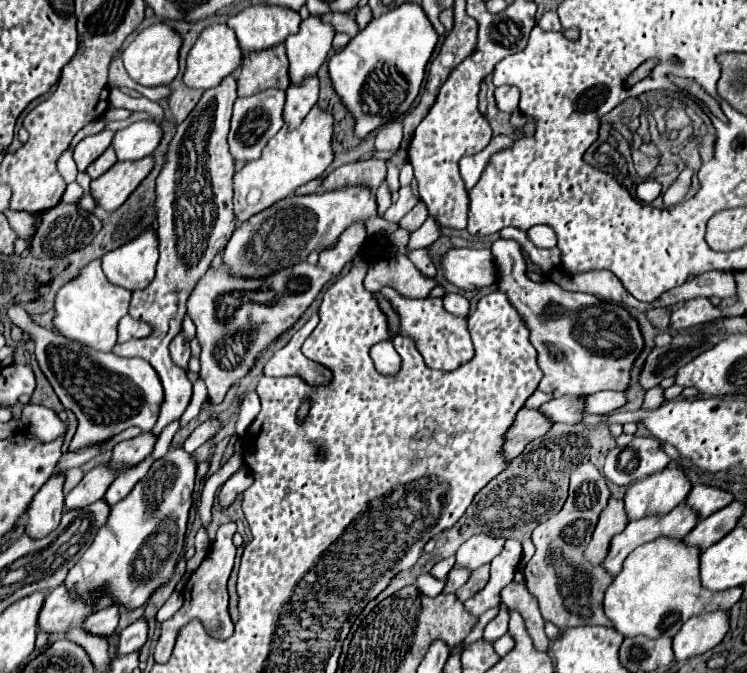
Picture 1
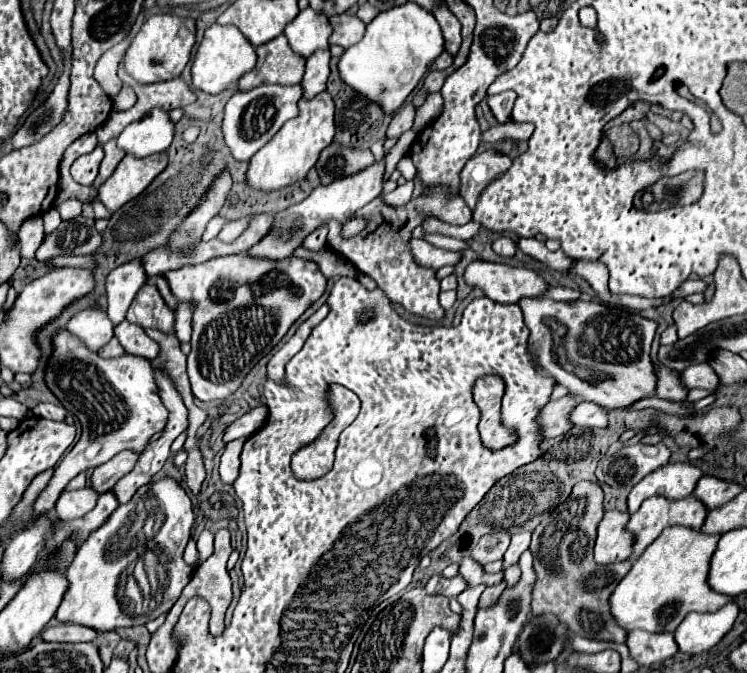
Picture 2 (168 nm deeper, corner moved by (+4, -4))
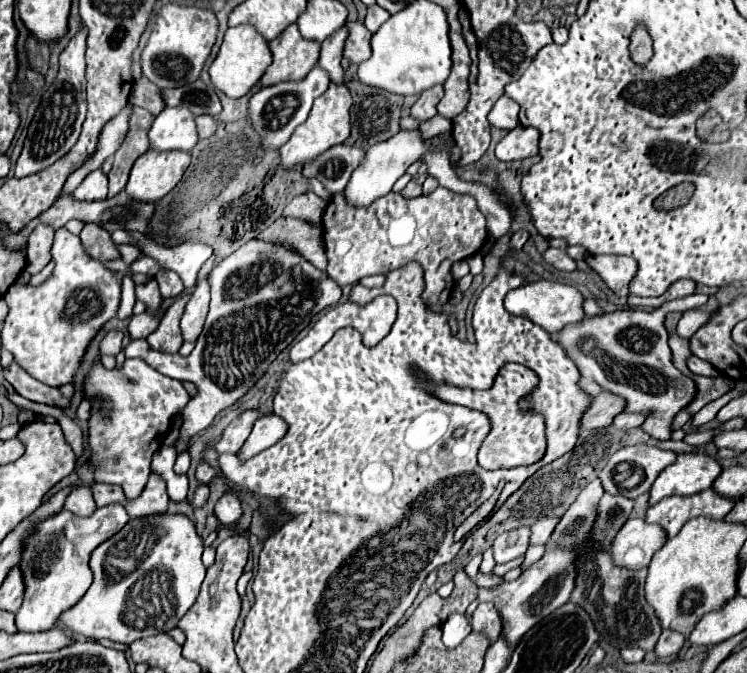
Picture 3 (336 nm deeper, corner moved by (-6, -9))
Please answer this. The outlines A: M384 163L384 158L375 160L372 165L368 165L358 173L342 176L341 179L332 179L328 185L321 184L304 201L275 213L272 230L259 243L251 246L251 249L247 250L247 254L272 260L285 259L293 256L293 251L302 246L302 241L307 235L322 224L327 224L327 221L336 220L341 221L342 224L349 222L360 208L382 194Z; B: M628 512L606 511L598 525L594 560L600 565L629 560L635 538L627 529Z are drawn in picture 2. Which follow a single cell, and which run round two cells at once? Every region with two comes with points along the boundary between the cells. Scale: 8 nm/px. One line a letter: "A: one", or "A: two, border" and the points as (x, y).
A: one
B: one

